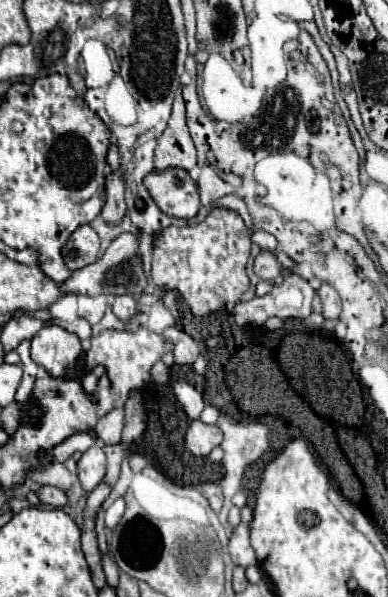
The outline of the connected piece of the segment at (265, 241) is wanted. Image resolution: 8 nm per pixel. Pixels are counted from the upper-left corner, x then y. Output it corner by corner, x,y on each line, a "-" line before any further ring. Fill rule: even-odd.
255,231
253,241
257,241
257,245
263,249
263,251
271,251
271,253
277,253
277,239
271,235
271,233
265,233
265,231

